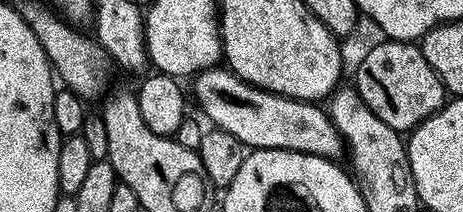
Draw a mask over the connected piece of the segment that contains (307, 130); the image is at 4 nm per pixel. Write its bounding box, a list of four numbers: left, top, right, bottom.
[192,66,345,161]

